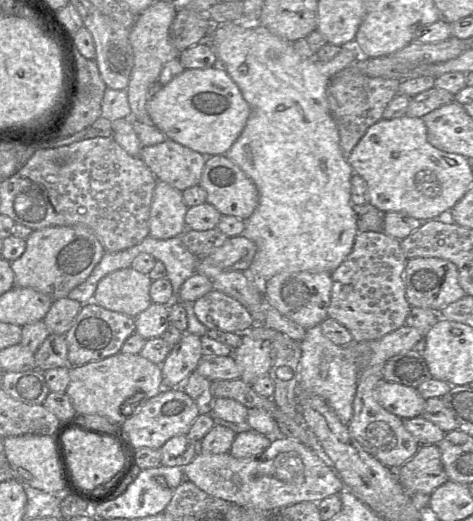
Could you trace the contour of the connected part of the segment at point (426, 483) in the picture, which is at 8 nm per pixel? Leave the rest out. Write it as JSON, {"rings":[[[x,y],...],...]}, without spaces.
{"rings":[[[420,445],[416,454],[396,470],[396,475],[409,493],[426,495],[448,481],[438,445]]]}

